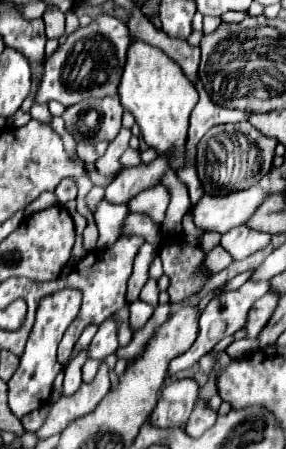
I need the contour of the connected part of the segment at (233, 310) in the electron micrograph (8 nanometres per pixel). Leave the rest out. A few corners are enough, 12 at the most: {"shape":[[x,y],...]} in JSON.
{"shape":[[247,281],[211,299],[199,335],[169,363],[165,383],[191,367],[217,341],[243,329],[247,311],[269,291]]}

